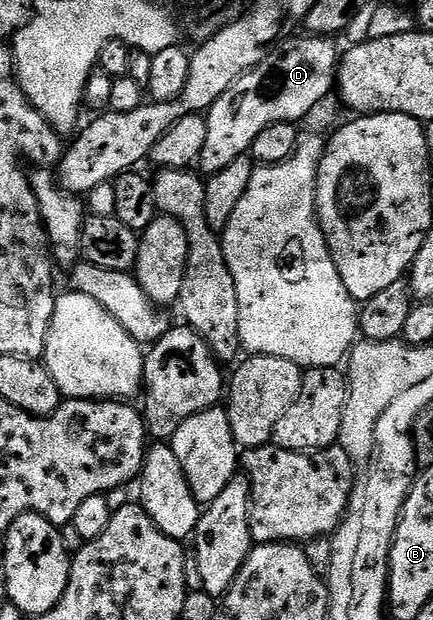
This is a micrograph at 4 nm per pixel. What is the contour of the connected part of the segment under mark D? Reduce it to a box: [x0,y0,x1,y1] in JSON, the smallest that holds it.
[200,36,340,176]

